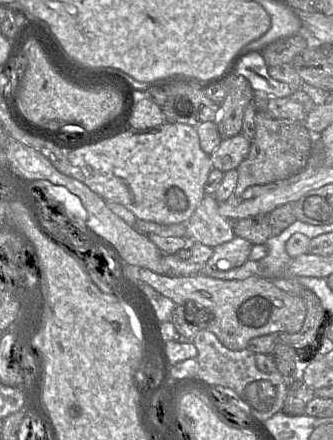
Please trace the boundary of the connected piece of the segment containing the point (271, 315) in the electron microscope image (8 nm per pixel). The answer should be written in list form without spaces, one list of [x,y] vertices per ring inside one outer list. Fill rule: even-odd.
[[[140,268],[139,279],[171,299],[176,305],[193,302],[199,310],[204,310],[206,330],[215,334],[230,350],[246,349],[248,342],[255,337],[297,333],[306,317],[306,305],[301,296],[284,292],[274,285],[272,279],[264,276],[223,280],[203,274],[190,276],[157,274],[149,269]]]

